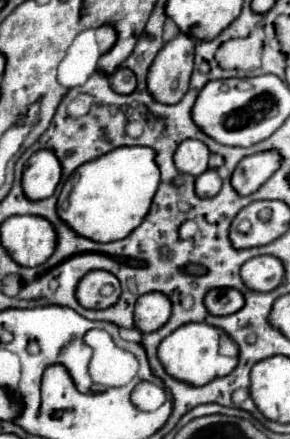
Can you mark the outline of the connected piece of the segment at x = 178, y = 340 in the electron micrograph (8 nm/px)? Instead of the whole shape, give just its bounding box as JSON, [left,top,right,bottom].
[158,323,238,385]

